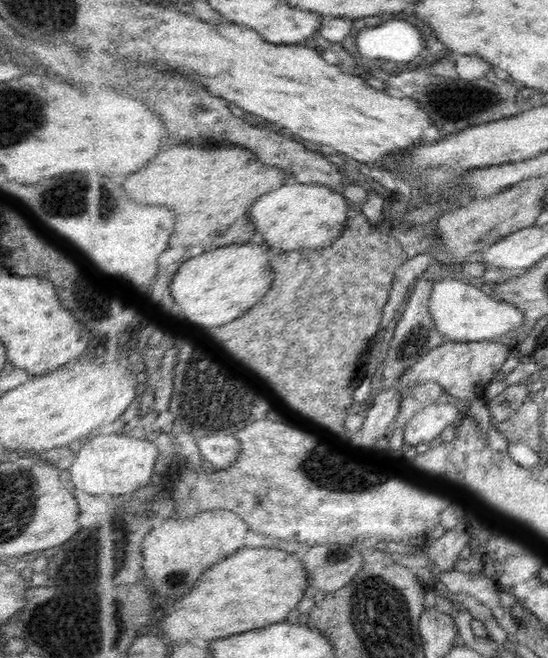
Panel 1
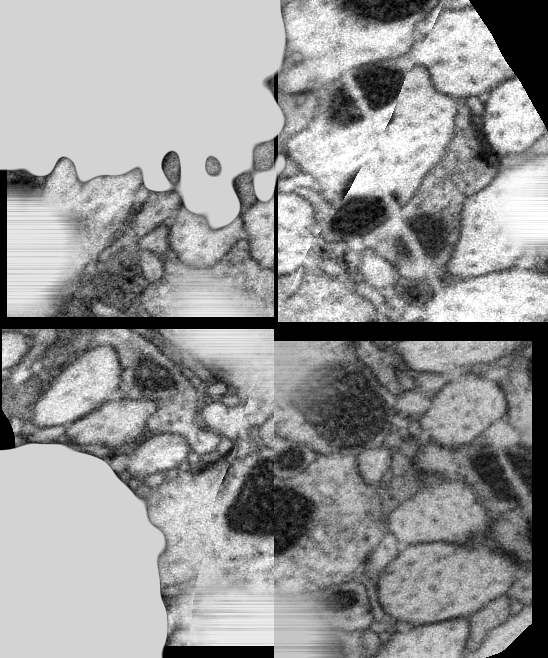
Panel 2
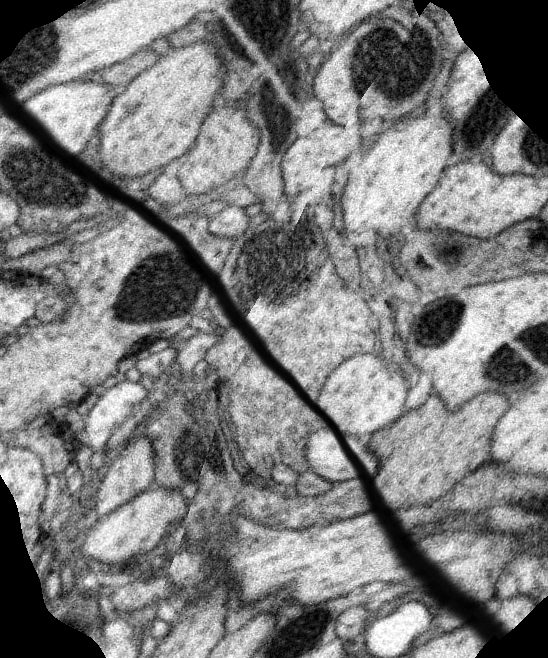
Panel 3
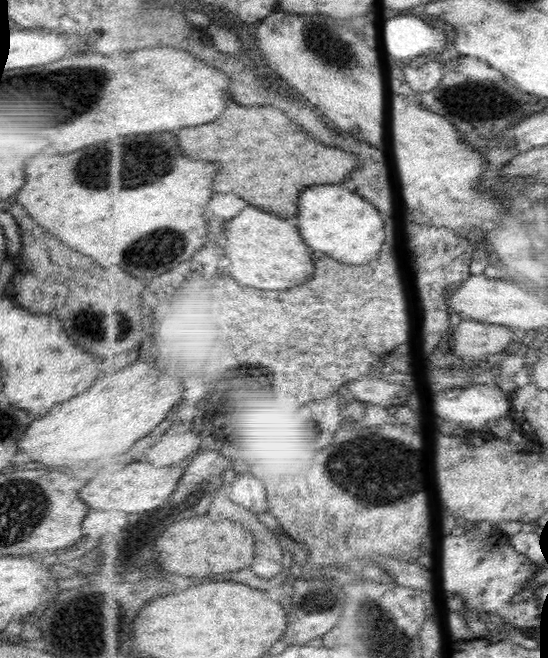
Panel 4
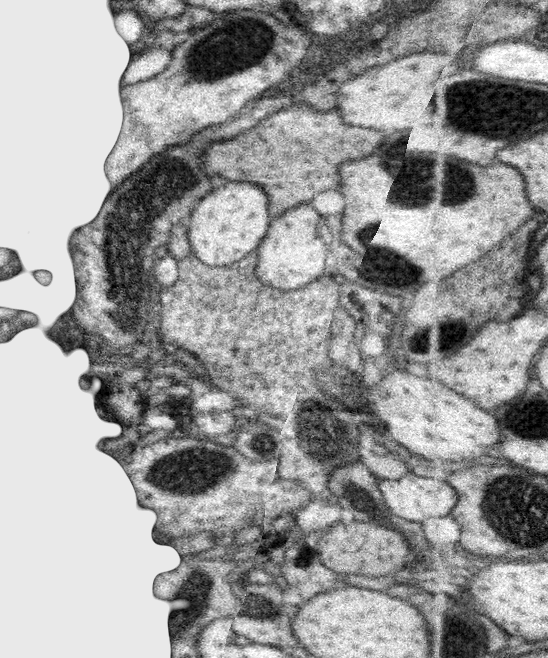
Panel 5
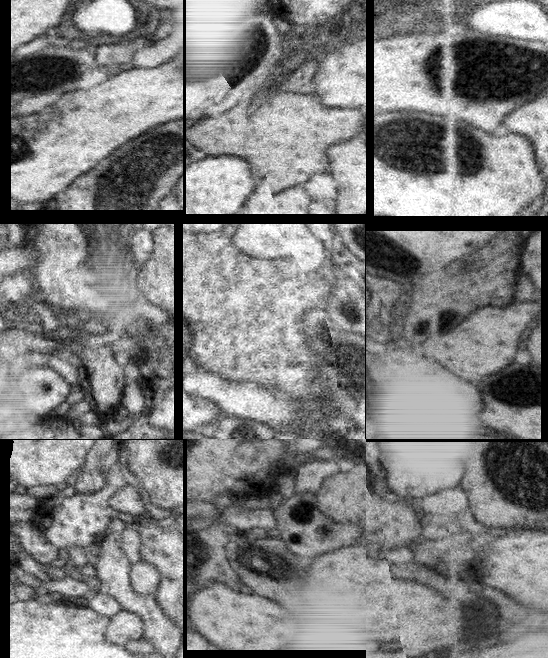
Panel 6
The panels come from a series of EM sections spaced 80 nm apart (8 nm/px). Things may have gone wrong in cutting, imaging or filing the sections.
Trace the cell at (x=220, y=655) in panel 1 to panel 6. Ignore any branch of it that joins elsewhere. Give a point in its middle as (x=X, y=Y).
(x=236, y=624)

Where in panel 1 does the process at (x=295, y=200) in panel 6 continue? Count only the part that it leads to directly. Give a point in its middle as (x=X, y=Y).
(x=221, y=285)

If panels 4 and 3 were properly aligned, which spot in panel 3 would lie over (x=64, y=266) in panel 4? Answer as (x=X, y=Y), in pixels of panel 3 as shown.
(x=502, y=269)

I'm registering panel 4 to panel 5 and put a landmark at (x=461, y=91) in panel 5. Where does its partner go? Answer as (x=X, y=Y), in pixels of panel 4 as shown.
(x=94, y=74)

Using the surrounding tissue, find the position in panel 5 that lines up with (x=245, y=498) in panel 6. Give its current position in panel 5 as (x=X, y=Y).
(x=256, y=523)

